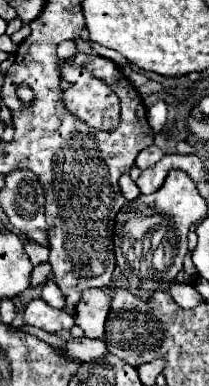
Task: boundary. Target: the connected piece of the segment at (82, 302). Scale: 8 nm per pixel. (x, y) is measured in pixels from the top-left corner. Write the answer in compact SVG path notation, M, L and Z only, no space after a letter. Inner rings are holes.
M84 289L74 311L76 325L84 331L84 337L104 337L104 323L110 311L110 297L102 289Z

